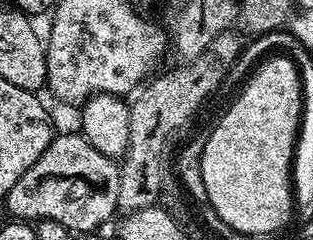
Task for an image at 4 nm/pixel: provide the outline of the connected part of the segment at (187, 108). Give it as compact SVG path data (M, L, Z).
M236 32L219 34L217 38L210 40L206 52L202 52L187 64L180 64L184 66L162 75L161 78L153 77L131 99L128 107L130 140L119 163L118 207L121 211L141 210L161 201L160 189L164 186L164 149L168 146L168 137L175 130L182 129L199 112L200 105L215 90L217 92L221 89L224 77L230 72L241 52L242 41L240 42L239 37L241 38L241 35Z

